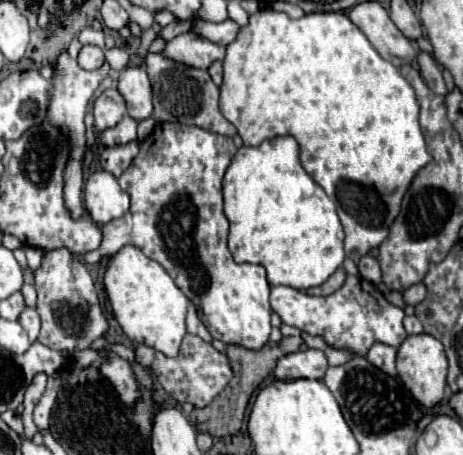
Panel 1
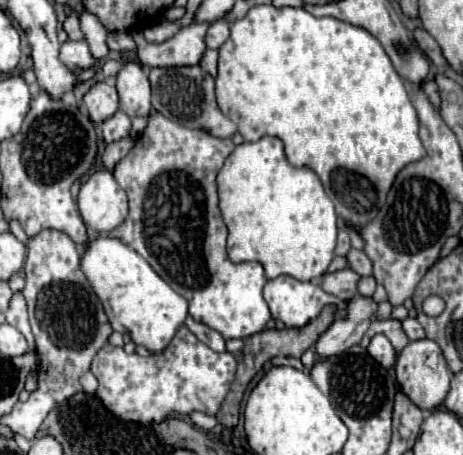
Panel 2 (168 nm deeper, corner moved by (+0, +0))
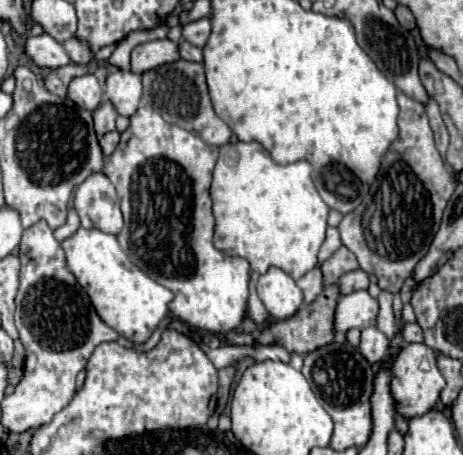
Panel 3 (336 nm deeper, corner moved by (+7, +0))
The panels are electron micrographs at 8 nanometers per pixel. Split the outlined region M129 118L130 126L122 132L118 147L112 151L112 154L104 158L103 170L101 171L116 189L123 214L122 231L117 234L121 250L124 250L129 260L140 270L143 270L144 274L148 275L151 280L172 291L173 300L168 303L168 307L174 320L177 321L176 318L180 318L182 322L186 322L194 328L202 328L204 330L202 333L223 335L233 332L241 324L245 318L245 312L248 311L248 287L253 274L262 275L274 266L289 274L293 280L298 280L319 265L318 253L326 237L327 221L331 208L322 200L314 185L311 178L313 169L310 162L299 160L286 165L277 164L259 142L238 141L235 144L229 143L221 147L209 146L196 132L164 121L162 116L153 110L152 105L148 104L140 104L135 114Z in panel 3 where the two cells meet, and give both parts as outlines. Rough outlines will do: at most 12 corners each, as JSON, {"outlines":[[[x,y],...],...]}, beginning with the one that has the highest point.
{"outlines":[[[140,104],[101,170],[121,250],[174,320],[233,332],[246,259],[213,244],[219,147]],[[219,147],[213,244],[298,280],[329,208],[310,162]]]}

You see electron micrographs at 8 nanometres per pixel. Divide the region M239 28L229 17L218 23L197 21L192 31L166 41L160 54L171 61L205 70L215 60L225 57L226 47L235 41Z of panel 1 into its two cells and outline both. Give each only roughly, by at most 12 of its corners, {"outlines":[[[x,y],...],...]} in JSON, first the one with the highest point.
{"outlines":[[[228,17],[218,23],[197,21],[192,31],[227,47],[239,28]],[[195,31],[166,41],[164,58],[207,69],[226,47]]]}

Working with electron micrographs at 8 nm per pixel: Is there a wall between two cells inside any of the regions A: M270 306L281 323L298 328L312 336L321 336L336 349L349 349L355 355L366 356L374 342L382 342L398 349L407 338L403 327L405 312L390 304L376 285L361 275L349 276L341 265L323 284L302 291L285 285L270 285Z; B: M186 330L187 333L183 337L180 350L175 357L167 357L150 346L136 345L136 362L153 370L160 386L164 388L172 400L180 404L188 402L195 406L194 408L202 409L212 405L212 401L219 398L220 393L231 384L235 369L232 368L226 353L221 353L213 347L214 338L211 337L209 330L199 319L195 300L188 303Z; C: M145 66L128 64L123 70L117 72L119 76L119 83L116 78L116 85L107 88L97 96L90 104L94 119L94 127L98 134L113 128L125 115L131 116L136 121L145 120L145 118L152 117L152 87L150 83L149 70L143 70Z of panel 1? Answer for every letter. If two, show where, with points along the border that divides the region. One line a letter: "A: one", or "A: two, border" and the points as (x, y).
A: two, border (347, 275), (345, 281), (333, 293), (313, 295), (306, 292)
B: two, border (187, 333), (194, 333), (204, 341), (211, 343)
C: two, border (116, 85), (125, 103), (126, 114)

